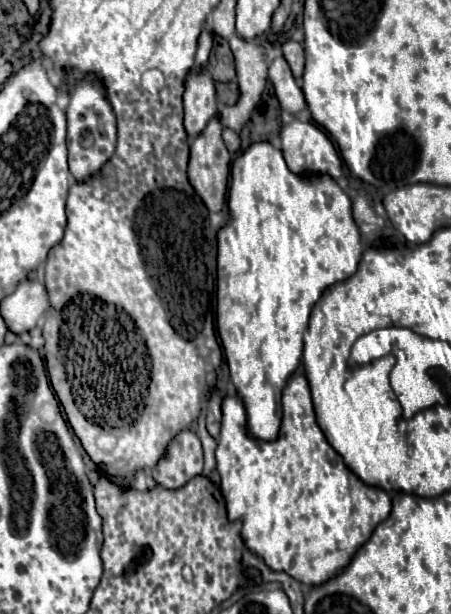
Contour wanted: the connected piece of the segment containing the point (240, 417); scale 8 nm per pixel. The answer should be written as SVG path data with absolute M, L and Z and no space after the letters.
M294 373L282 391L282 425L278 437L274 441L262 441L248 437L246 429L244 401L238 395L224 397L216 469L220 473L220 489L226 499L230 521L242 521L246 547L258 553L270 569L286 571L306 585L318 585L318 581L334 577L334 573L346 565L346 557L350 557L350 553L370 537L374 527L390 515L390 495L384 489L360 481L328 443L316 423L310 387L302 373Z

